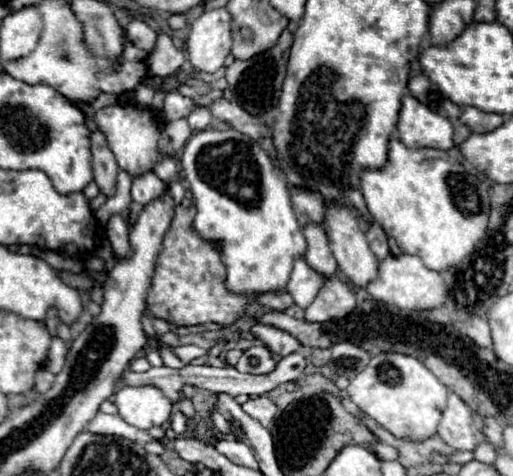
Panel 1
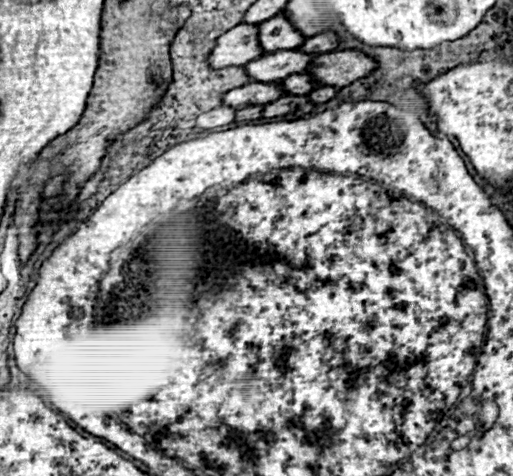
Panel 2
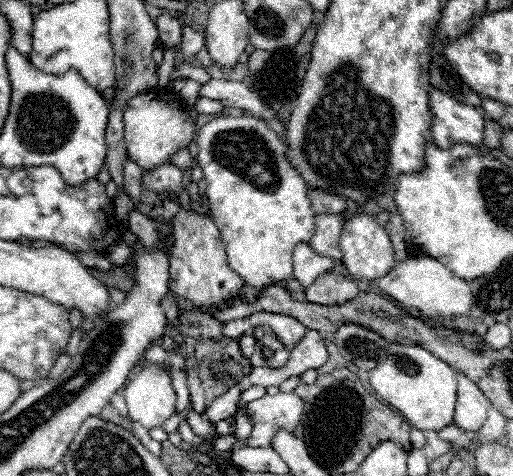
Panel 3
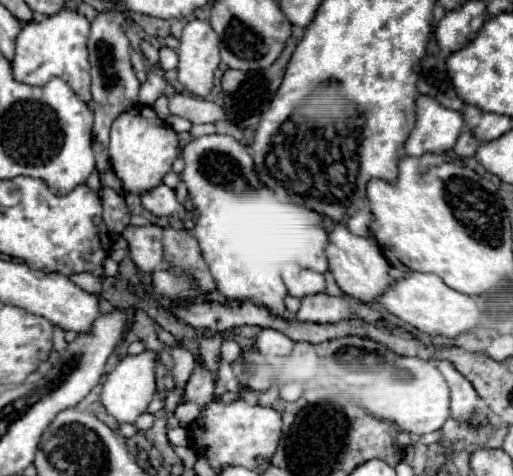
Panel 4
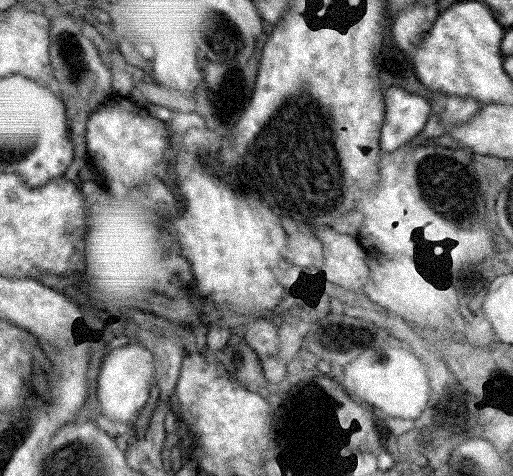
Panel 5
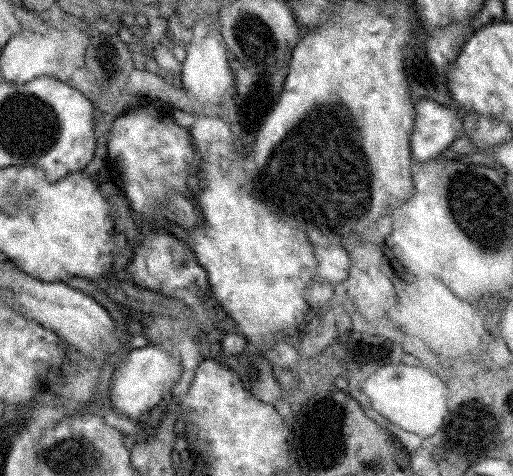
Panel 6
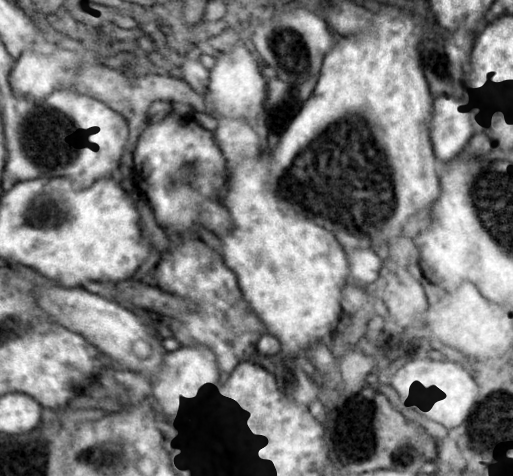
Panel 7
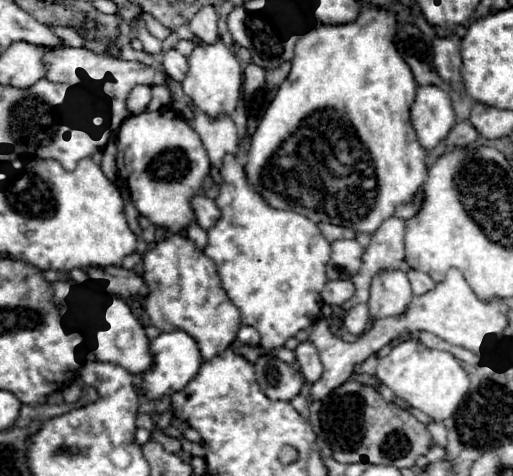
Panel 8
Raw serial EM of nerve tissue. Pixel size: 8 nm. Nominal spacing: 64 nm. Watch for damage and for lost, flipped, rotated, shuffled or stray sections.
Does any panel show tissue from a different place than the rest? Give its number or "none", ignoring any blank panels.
2

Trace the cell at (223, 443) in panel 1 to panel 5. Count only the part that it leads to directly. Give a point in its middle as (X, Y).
(254, 474)

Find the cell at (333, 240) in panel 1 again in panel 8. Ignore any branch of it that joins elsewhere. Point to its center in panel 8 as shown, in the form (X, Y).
(391, 294)

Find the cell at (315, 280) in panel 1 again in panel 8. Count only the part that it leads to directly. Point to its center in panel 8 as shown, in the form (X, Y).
(337, 293)

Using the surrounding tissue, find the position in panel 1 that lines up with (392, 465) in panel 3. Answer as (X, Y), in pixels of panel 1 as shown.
(362, 475)

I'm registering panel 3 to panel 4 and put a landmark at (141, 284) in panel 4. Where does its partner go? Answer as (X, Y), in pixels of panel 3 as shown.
(162, 279)

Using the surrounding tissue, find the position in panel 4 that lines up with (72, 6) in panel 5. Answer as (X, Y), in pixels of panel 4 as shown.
(110, 15)

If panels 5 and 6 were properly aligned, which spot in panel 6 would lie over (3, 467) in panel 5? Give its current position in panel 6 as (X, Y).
(5, 455)

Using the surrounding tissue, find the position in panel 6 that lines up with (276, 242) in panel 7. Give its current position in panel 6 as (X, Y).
(248, 242)

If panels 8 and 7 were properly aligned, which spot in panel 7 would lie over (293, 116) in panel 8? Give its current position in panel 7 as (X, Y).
(314, 130)

